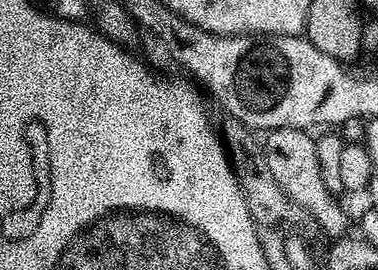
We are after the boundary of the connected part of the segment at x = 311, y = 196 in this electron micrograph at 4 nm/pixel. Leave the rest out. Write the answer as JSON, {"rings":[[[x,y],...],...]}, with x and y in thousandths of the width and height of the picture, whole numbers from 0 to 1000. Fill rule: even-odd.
{"rings":[[[780,474],[714,481],[696,511],[696,615],[728,652],[738,696],[791,756],[849,837],[849,856],[873,885],[889,889],[915,863],[923,837],[923,793],[902,767],[902,733],[881,719],[854,674],[854,637],[844,630],[839,533],[825,493]]]}

